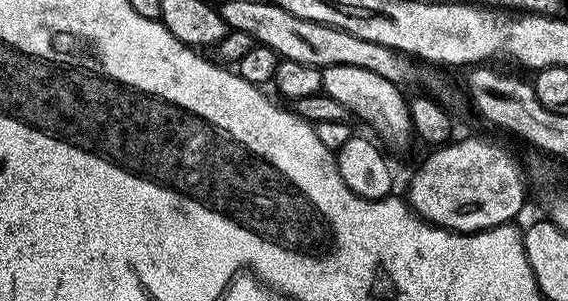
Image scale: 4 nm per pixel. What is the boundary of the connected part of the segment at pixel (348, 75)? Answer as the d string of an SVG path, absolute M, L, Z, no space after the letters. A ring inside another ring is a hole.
M348 64L325 67L322 70L321 93L332 96L332 100L340 100L347 113L352 116L356 114L367 122L383 143L391 142L394 146L402 146L412 138L414 126L409 114L407 95L402 95L405 93L395 82L384 80L384 76L376 76L376 72L368 72L368 68L352 68Z

